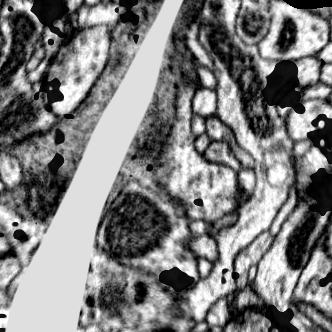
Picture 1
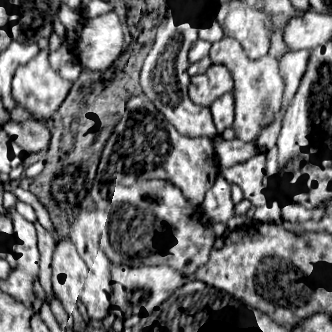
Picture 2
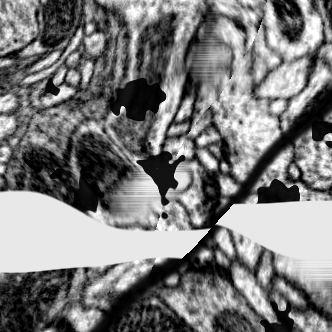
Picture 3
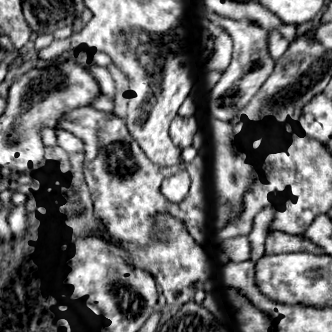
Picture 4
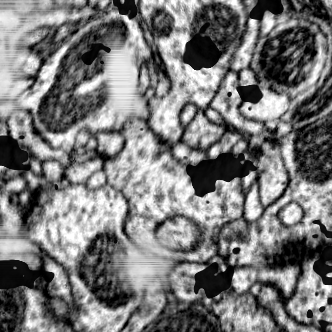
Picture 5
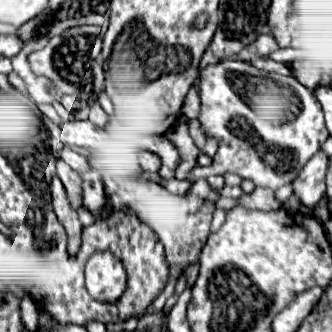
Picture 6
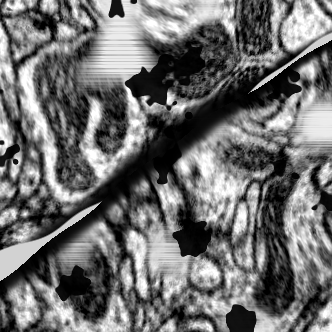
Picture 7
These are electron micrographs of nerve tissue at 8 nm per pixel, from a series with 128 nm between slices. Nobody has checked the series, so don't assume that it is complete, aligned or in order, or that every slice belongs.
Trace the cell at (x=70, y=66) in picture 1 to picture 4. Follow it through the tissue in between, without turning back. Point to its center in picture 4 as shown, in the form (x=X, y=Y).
(x=153, y=20)

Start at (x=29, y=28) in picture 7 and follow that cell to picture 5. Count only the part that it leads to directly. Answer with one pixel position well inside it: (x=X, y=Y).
(x=35, y=38)

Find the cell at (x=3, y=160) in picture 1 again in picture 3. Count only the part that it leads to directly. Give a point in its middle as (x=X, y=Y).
(x=4, y=102)

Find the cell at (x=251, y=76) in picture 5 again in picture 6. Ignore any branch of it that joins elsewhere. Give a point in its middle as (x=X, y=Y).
(x=96, y=117)

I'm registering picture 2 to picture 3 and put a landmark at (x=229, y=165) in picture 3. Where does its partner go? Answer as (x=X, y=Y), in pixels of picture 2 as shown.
(x=242, y=141)

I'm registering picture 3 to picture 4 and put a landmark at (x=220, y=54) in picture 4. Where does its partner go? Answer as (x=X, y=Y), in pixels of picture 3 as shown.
(x=308, y=53)

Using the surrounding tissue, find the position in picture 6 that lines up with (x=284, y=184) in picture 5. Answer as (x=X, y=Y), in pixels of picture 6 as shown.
(x=59, y=211)

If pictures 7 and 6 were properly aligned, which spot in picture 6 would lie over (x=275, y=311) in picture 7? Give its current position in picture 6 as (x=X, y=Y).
(x=46, y=287)

